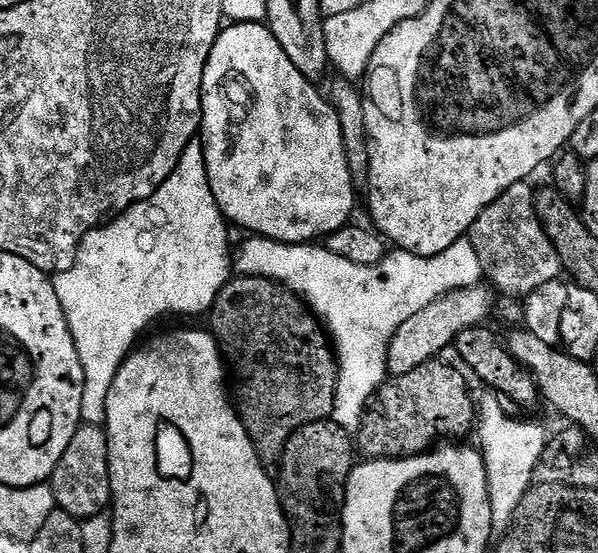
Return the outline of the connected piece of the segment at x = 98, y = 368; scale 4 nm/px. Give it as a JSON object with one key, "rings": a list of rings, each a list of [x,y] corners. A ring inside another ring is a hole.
{"rings":[[[192,148],[185,149],[180,155],[175,170],[168,179],[159,183],[151,194],[141,197],[139,202],[129,206],[123,214],[111,219],[107,224],[87,231],[79,239],[77,258],[72,267],[54,278],[54,298],[60,302],[59,313],[72,331],[72,343],[76,345],[76,361],[79,369],[84,369],[82,393],[80,395],[80,417],[85,423],[100,424],[104,421],[104,401],[108,395],[108,385],[116,375],[116,369],[132,353],[137,345],[136,337],[155,320],[159,314],[204,314],[211,311],[218,292],[230,277],[230,246],[228,250],[229,223],[216,206],[212,189],[208,187],[208,173],[204,167],[204,155]],[[127,250],[133,250],[140,263],[120,257]],[[124,270],[144,274],[148,282],[172,282],[172,294],[147,286],[144,282],[123,282]]]}

